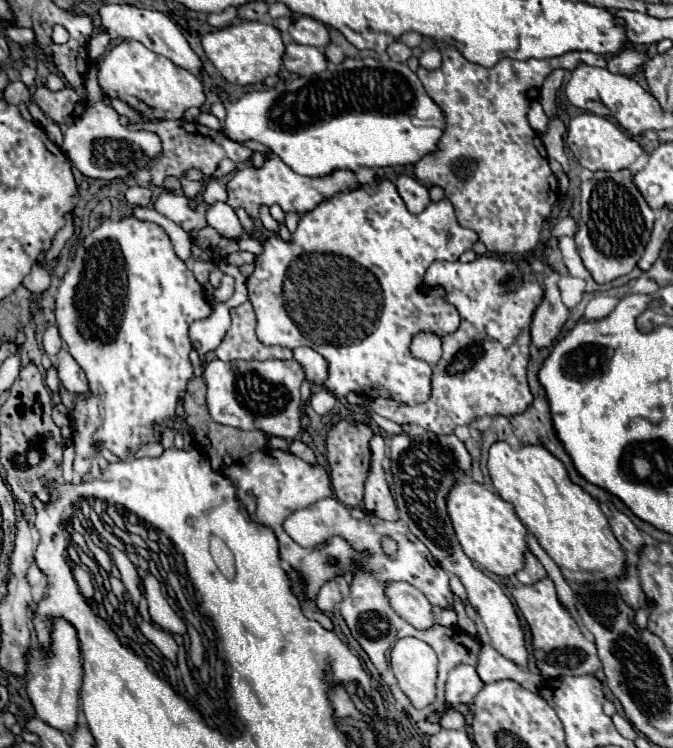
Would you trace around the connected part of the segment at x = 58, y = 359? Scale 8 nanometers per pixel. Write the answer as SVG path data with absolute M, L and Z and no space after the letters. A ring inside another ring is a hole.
M61 348L57 352L57 356L53 358L53 364L57 366L57 374L59 374L59 382L63 384L63 388L67 392L79 394L79 392L87 392L87 380L85 380L85 372L81 370L81 366L73 360L73 356L69 356L67 348Z

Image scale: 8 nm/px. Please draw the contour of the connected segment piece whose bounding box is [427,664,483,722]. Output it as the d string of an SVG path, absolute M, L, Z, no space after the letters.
M457 666L453 672L449 672L447 686L445 686L445 704L443 708L431 712L427 716L427 722L439 722L445 712L451 710L453 704L471 704L477 692L483 688L483 680L475 672L473 666Z

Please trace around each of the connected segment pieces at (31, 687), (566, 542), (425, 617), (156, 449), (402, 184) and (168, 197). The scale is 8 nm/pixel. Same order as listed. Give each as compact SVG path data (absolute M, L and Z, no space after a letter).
M53 618L49 648L37 646L29 650L27 672L31 676L27 682L27 694L33 702L37 716L61 732L71 732L77 724L77 698L83 678L79 640L73 624L69 624L65 618Z
M497 440L489 448L487 470L499 496L515 506L521 522L559 566L565 580L585 584L607 578L615 582L625 574L627 558L609 528L607 516L595 498L571 482L567 468L547 448L525 444L513 450L507 442Z
M393 582L385 588L385 596L391 604L391 608L403 618L407 620L411 626L427 630L435 624L433 618L433 606L429 604L429 600L411 584L405 582Z
M147 444L147 446L141 446L139 448L139 452L137 452L137 456L139 458L157 458L157 456L161 456L161 452L163 452L165 448L161 446L161 444Z
M399 176L395 184L397 184L397 190L399 190L399 194L401 194L405 206L409 208L409 212L419 214L419 212L423 212L423 210L427 208L427 204L431 202L427 188L425 188L419 180L415 180L415 178L411 178L411 176Z
M163 192L155 200L155 210L179 224L185 232L191 232L199 228L199 210L189 208L189 200L185 196L173 194L173 192Z

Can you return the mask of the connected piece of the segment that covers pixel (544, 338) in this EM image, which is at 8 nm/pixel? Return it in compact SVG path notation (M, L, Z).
M549 270L547 276L541 276L543 288L545 288L545 298L543 298L541 306L535 310L533 324L531 324L531 338L533 338L533 346L537 346L537 348L551 346L553 340L561 334L561 328L569 318L569 310L561 302L557 278L559 278L559 274L553 270Z

